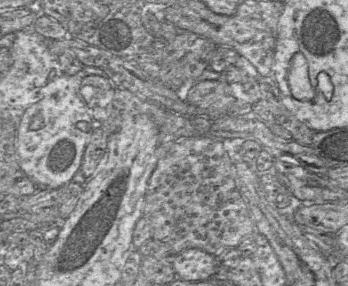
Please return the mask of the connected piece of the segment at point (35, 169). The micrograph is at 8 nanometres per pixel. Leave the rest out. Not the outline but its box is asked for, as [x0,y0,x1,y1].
[16,70,97,189]

